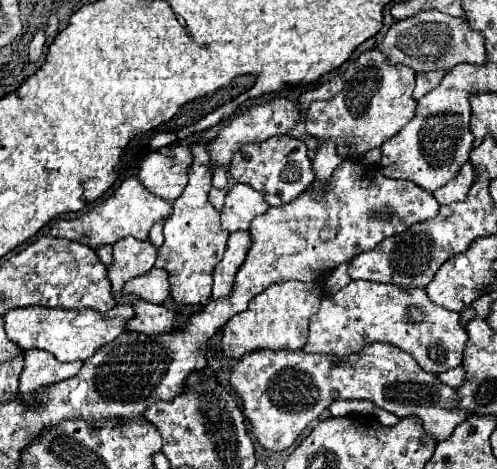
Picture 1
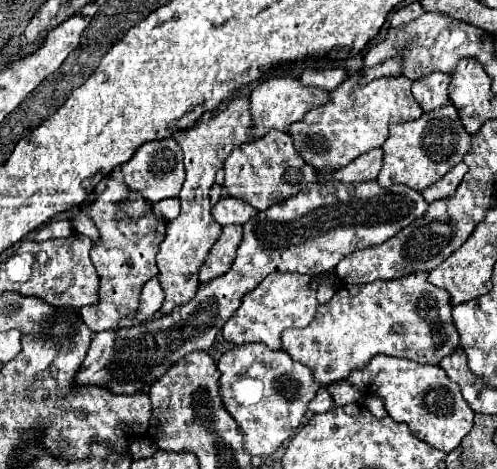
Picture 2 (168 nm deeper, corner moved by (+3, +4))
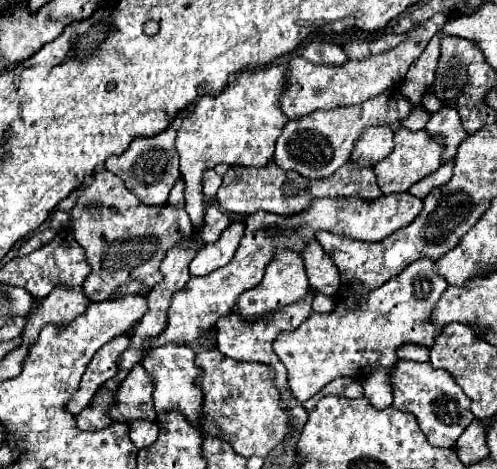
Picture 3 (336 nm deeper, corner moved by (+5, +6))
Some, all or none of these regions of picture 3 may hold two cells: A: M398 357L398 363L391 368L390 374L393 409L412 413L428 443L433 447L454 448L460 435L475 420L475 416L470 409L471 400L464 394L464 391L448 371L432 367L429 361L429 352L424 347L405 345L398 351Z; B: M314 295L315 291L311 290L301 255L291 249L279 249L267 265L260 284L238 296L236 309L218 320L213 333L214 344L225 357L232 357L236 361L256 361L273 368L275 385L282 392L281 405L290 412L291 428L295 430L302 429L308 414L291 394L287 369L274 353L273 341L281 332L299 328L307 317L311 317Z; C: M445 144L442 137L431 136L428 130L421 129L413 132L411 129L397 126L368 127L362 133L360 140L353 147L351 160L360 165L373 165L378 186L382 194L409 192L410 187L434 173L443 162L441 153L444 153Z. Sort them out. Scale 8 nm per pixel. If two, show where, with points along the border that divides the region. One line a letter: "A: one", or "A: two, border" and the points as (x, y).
A: two, border (399, 360), (414, 360), (428, 360)
B: two, border (311, 290), (301, 300), (283, 306), (267, 317), (247, 321), (236, 309)
C: two, border (396, 126), (392, 130), (392, 149), (373, 165)

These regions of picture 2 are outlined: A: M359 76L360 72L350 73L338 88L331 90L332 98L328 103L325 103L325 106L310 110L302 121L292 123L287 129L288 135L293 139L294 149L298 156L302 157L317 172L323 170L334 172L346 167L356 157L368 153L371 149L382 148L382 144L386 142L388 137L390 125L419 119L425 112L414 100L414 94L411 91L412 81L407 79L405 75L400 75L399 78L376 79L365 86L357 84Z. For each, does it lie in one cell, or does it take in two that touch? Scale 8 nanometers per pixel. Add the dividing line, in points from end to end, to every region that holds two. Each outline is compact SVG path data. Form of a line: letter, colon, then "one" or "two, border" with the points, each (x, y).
A: one

